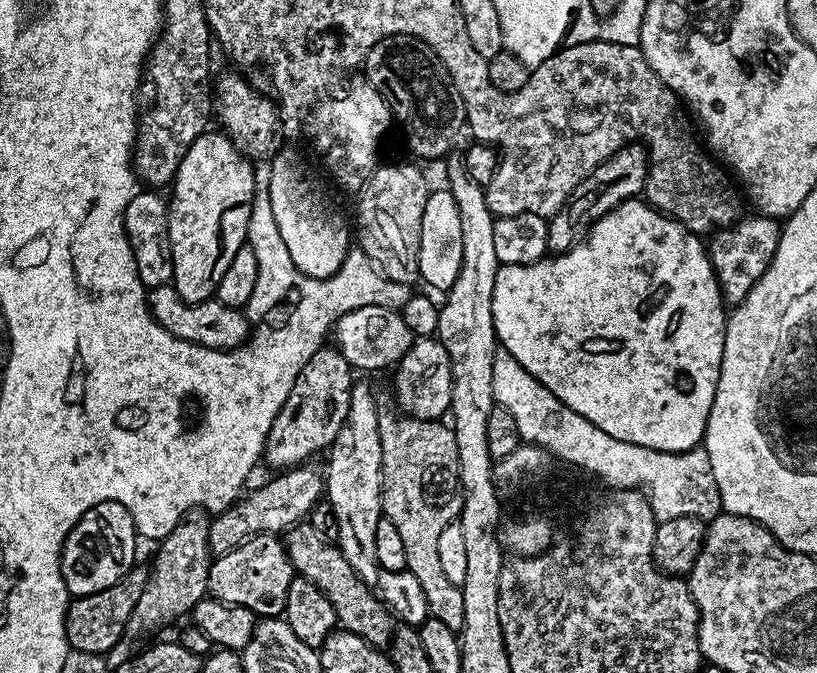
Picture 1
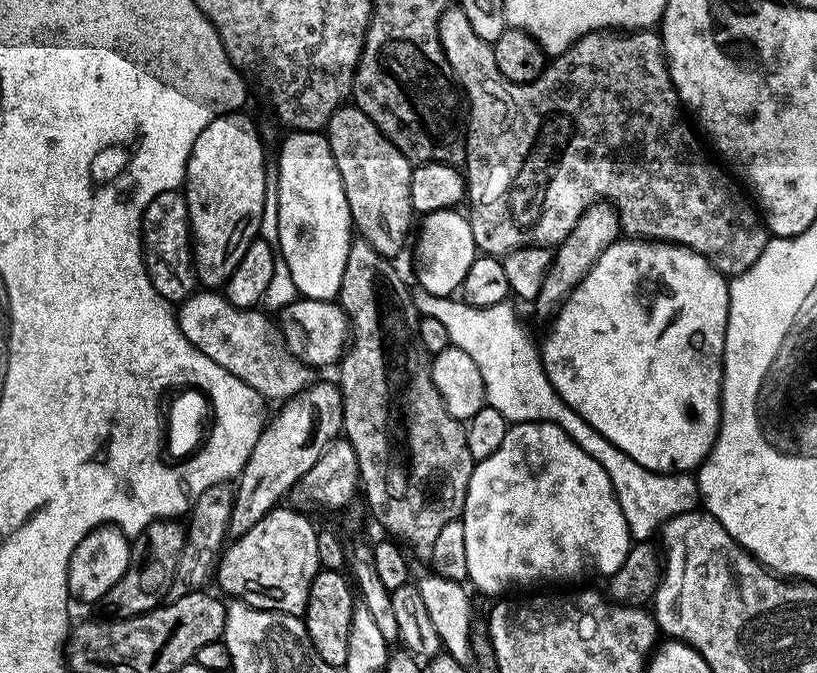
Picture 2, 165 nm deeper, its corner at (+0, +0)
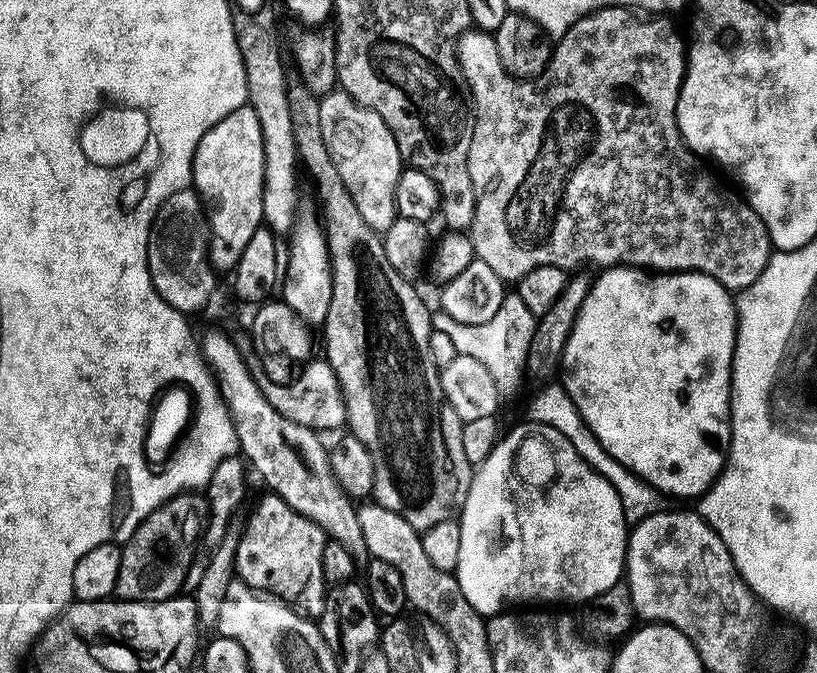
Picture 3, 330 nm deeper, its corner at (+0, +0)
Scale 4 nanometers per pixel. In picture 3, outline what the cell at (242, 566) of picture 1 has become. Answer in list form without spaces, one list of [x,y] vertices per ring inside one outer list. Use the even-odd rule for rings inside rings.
[[[267,495],[257,502],[248,525],[242,528],[235,575],[249,588],[271,594],[309,618],[319,618],[324,613],[326,595],[326,581],[322,574],[326,533],[314,521],[295,512],[280,496]]]

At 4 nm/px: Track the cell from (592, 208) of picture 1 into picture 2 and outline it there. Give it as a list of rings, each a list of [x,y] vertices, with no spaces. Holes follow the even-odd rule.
[[[600,198],[588,205],[580,212],[578,222],[566,234],[564,240],[555,245],[552,257],[552,267],[542,282],[540,292],[534,301],[535,307],[555,309],[563,301],[564,297],[572,291],[580,277],[592,267],[592,263],[599,258],[601,252],[609,244],[615,244],[621,235],[622,225],[620,213],[613,201],[608,198]]]

